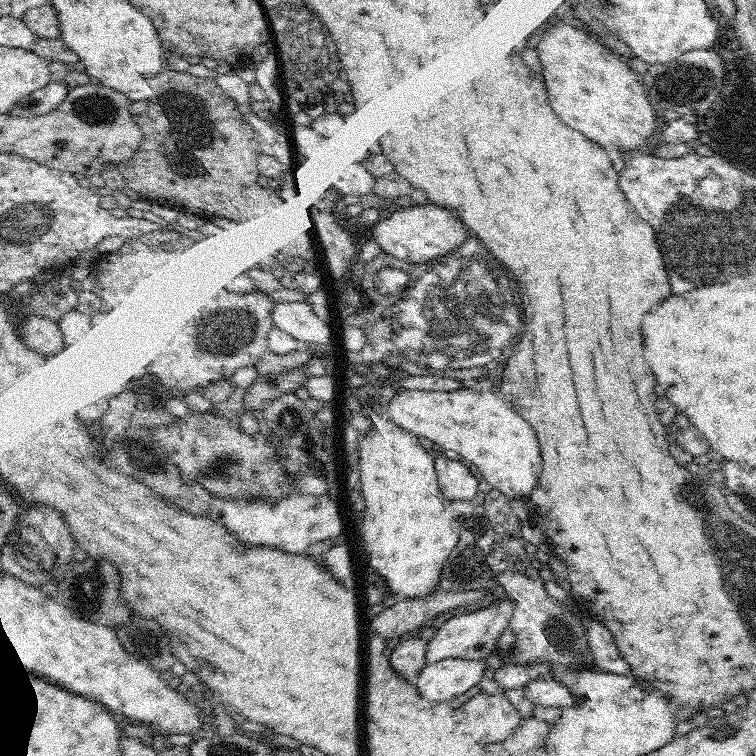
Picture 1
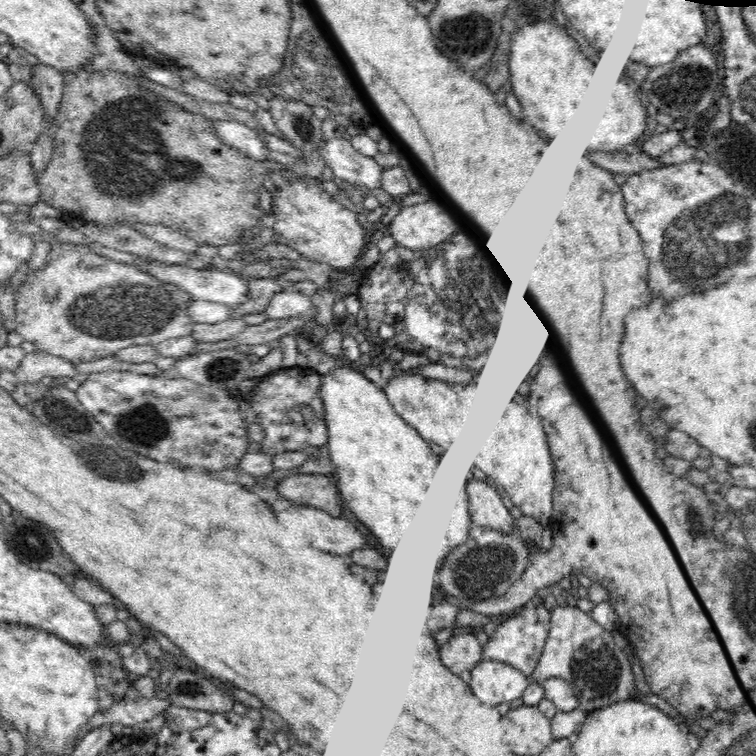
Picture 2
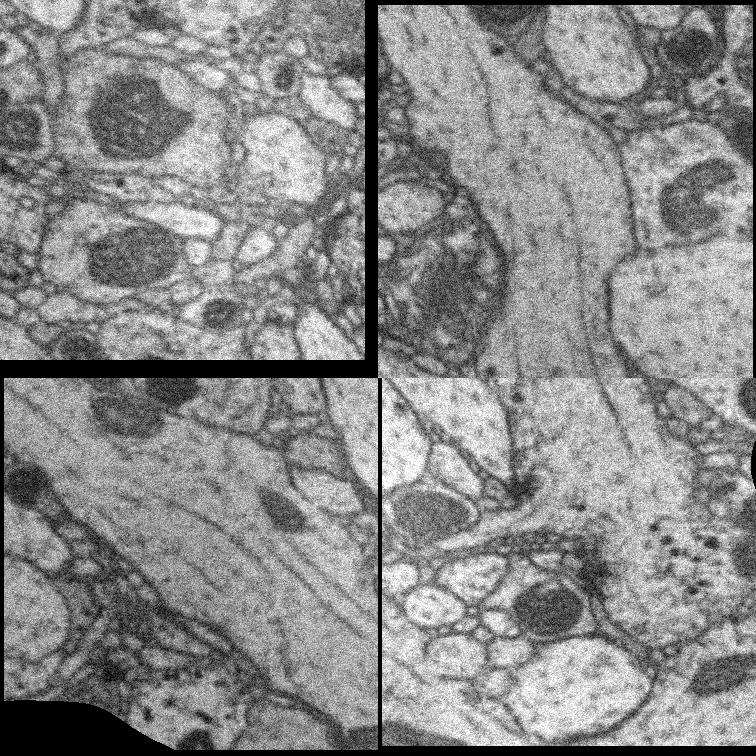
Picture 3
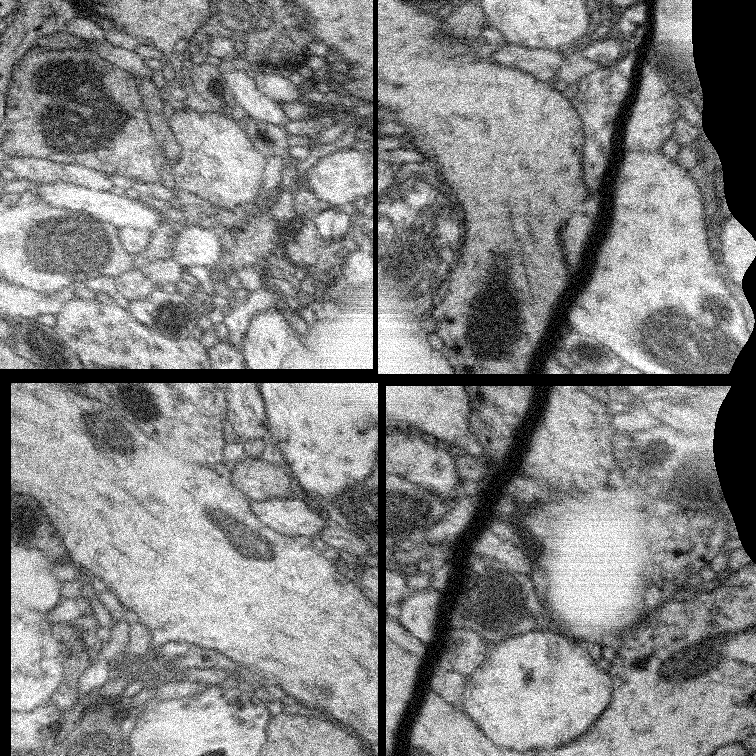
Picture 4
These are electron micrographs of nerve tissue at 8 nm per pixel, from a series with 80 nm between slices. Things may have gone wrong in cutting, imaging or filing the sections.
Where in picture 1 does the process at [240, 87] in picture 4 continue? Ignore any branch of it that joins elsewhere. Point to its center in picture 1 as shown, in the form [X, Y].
[347, 178]

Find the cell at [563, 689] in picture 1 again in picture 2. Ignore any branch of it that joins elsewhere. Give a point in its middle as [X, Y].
[562, 695]

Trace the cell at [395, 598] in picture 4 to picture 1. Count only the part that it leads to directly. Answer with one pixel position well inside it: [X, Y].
[409, 657]

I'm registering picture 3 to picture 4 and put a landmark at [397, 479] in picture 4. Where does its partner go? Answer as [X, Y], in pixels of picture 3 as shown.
[440, 485]

